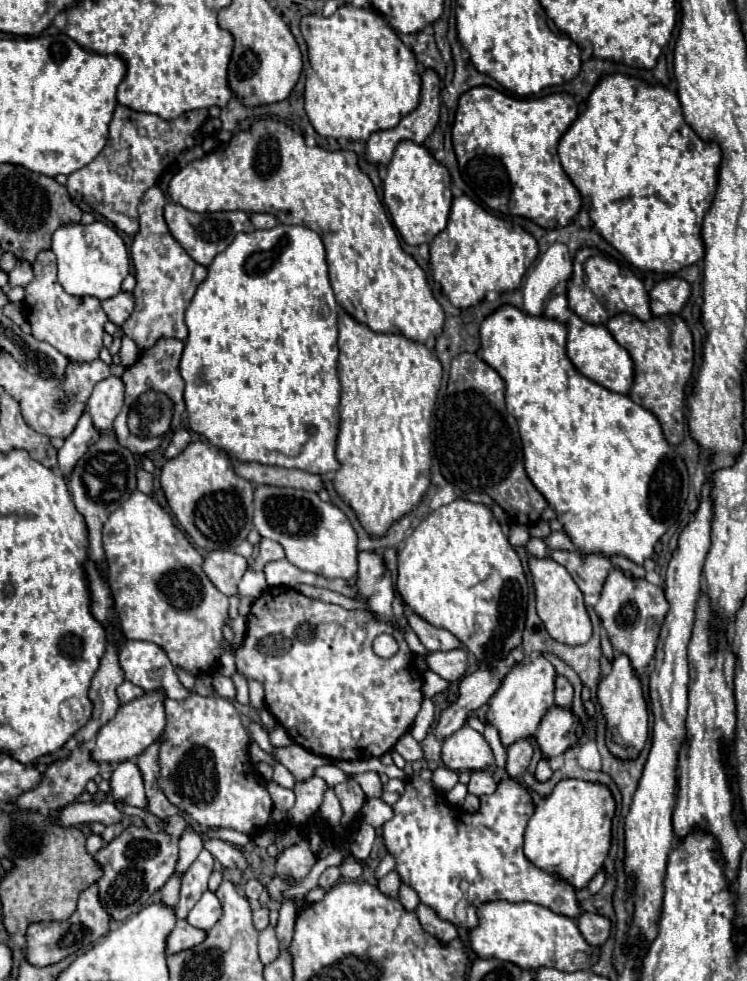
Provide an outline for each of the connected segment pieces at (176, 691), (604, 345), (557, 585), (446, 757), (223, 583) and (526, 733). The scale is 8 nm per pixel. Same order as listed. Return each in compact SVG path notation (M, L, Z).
M126 641L120 651L120 665L126 681L144 691L166 689L170 699L186 699L190 691L178 681L168 655L156 643Z
M572 315L566 325L568 325L566 349L568 349L568 357L574 363L574 367L588 379L600 383L602 387L614 393L628 393L634 383L634 363L628 351L622 345L618 345L618 341L610 335L610 331L604 325L586 323L578 315Z
M530 557L528 567L532 573L534 591L536 591L536 611L538 611L538 617L544 621L550 637L560 643L566 643L566 645L586 643L592 635L592 623L590 623L588 611L584 605L582 591L578 589L576 581L568 573L568 569L556 561L552 561L550 557L544 557L544 559Z
M464 725L444 739L442 761L452 771L480 771L494 763L494 755L488 741Z
M210 551L204 557L202 569L218 591L232 597L238 595L238 583L248 569L248 561L232 551Z
M538 655L528 663L518 663L508 671L508 675L502 679L500 689L492 695L490 709L486 713L488 723L498 729L504 745L510 745L516 739L530 737L536 733L542 715L554 703L554 679L554 665L544 655Z

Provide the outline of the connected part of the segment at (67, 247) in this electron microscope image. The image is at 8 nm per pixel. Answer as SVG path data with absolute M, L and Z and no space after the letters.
M94 221L90 225L72 223L58 227L52 235L52 251L58 259L58 281L70 295L90 295L96 299L108 299L120 293L122 281L130 273L130 259L122 237L116 229L104 221Z

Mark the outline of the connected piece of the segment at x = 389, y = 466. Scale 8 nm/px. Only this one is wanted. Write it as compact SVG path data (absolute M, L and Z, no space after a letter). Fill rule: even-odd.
M340 311L338 315L337 343L342 421L336 441L336 459L340 461L340 469L336 471L334 487L356 511L358 521L370 535L384 535L396 519L420 503L430 485L430 419L442 381L442 365L434 351L430 351L424 343L414 343L412 339L396 333L376 333L364 323L358 323L346 311Z

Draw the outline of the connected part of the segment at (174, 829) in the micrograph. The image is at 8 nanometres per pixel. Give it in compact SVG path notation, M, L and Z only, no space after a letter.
M180 814L171 816L165 820L165 831L174 837L180 837L186 828L188 828L188 823Z

